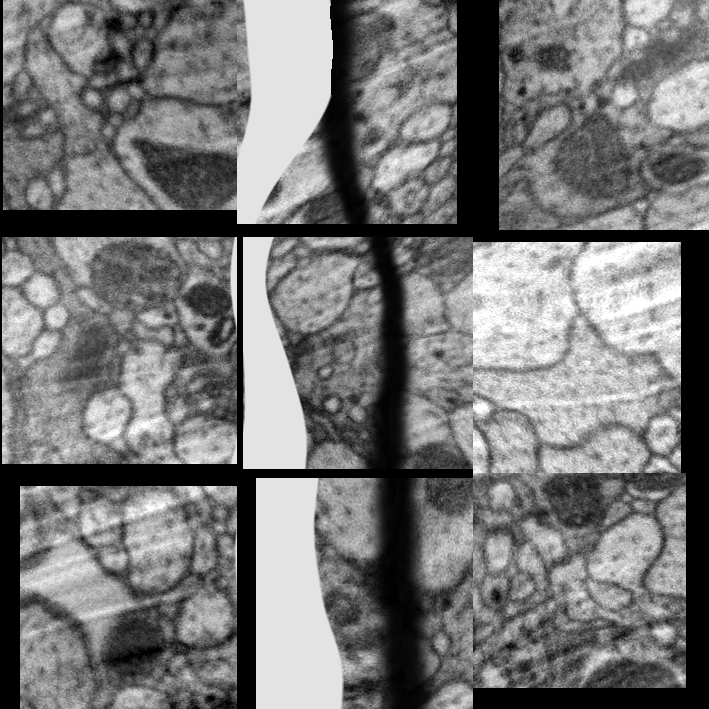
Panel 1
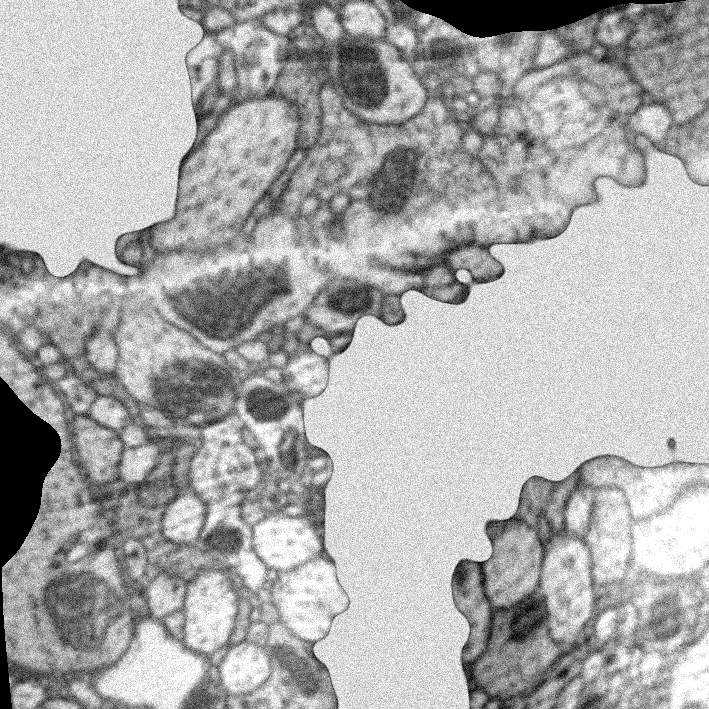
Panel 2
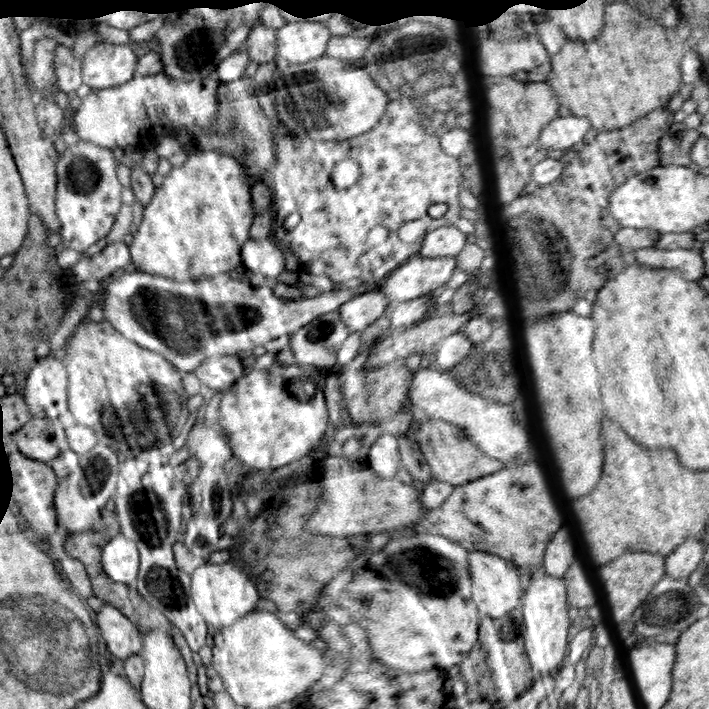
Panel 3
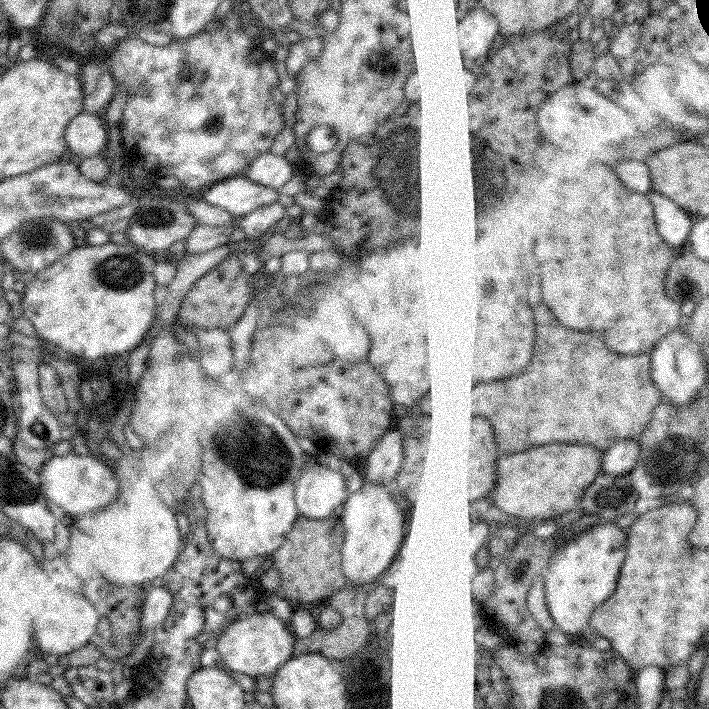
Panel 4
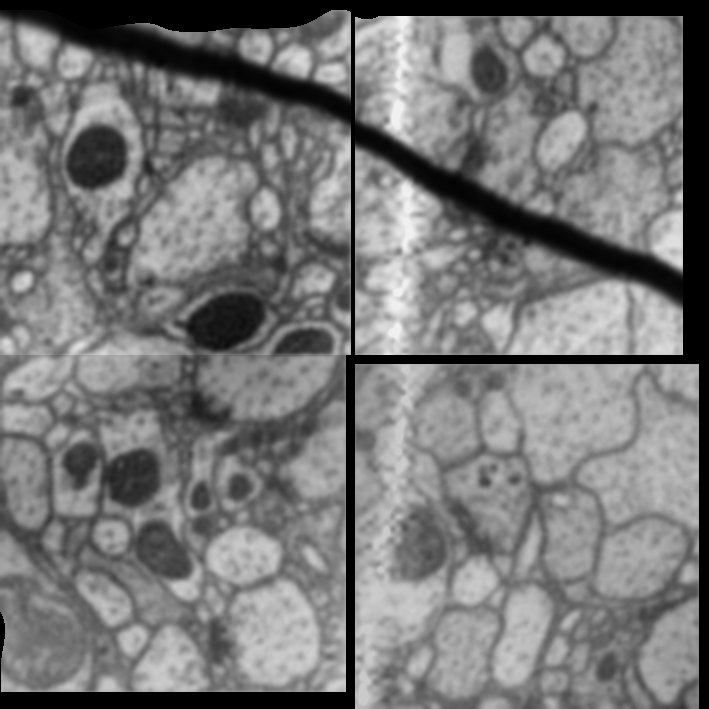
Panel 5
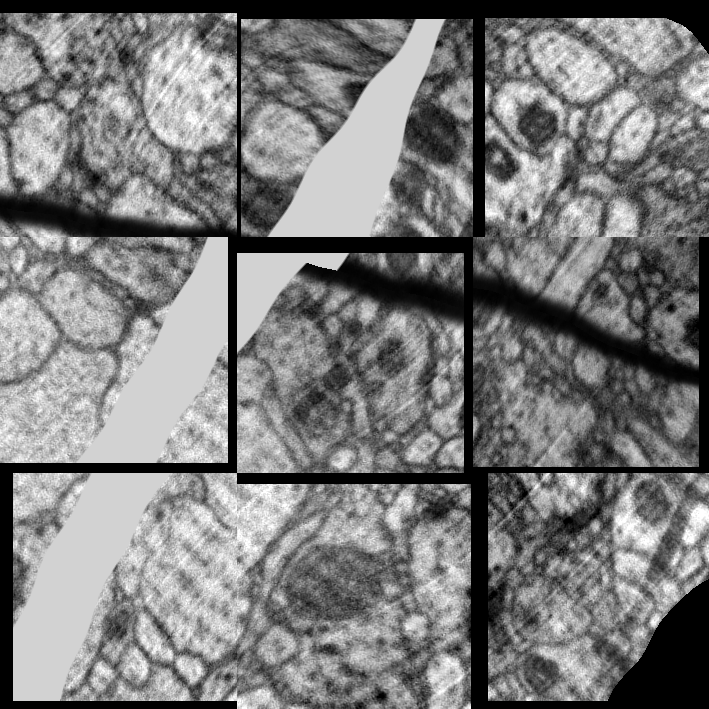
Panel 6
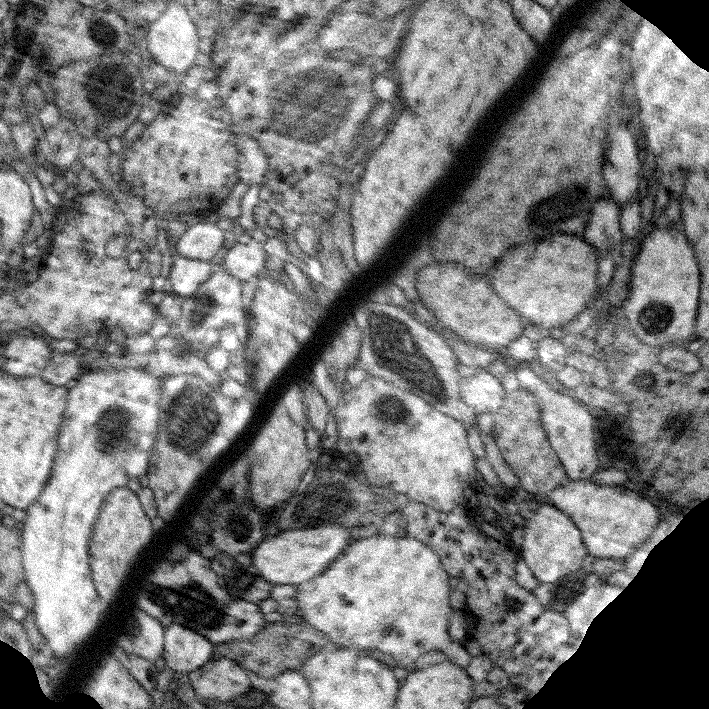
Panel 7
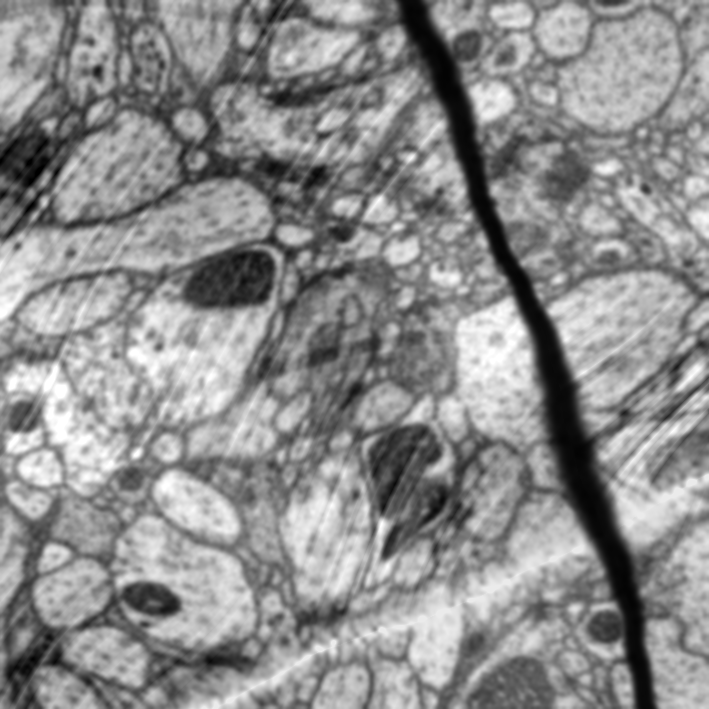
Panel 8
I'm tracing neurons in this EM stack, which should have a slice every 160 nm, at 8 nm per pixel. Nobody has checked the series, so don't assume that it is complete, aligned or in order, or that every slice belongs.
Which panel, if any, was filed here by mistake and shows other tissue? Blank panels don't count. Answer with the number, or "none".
none

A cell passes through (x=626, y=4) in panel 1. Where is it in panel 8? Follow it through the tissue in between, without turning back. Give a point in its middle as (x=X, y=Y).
(x=482, y=101)

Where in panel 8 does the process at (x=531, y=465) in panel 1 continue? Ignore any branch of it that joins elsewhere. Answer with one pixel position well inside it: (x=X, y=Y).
(x=496, y=478)

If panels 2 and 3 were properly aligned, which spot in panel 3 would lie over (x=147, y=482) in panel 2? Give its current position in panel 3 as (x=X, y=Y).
(x=82, y=512)

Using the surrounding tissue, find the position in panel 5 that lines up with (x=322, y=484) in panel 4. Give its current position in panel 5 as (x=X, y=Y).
(x=471, y=566)

